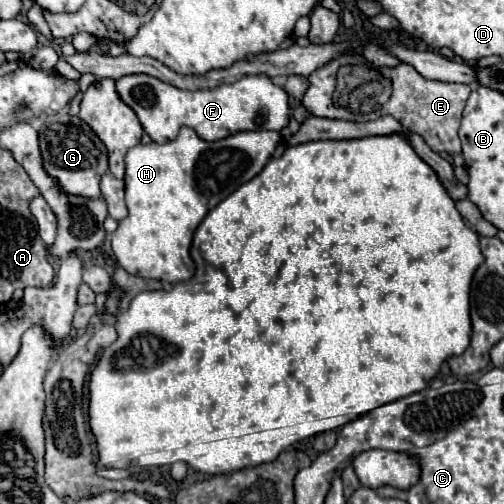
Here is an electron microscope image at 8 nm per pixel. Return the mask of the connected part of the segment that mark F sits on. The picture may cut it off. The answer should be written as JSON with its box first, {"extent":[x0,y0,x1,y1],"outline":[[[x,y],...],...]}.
{"extent":[116,75,290,143],"outline":[[[124,75],[116,79],[120,99],[136,113],[154,143],[172,141],[180,127],[192,127],[200,139],[218,141],[238,131],[282,131],[290,121],[288,93],[274,85],[268,75],[244,75],[236,83],[202,91],[182,91],[150,75]]]}

